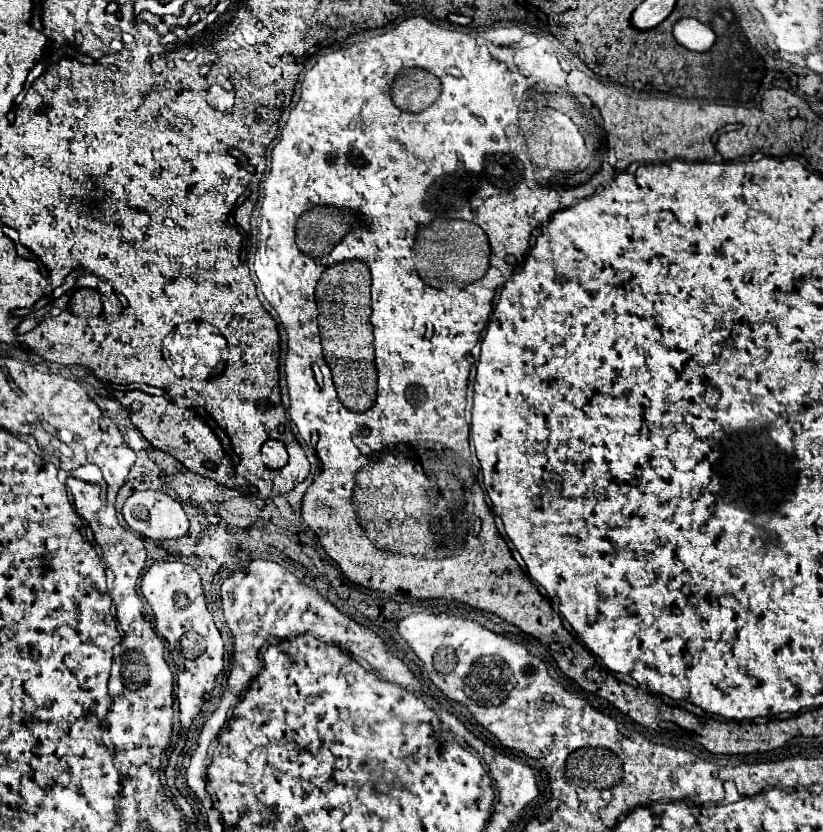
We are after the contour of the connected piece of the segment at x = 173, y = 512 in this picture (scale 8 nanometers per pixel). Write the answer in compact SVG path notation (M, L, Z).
M137 491L123 505L127 525L147 539L177 539L189 531L183 507L161 491Z

